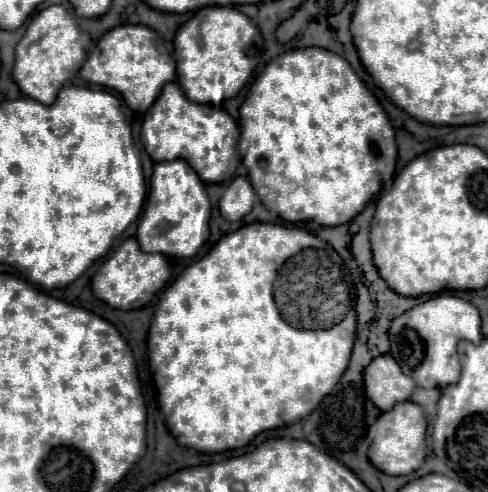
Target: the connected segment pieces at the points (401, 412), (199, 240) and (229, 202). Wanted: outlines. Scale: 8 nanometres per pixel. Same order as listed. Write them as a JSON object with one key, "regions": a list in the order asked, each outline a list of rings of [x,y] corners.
{"regions":[[[[408,400],[404,404],[396,404],[396,408],[392,408],[390,412],[384,412],[376,420],[376,430],[386,432],[386,436],[378,436],[368,448],[368,458],[378,470],[390,476],[404,476],[422,466],[426,458],[426,414],[416,402]]],[[[186,160],[158,162],[150,178],[150,194],[146,210],[138,222],[136,238],[144,252],[160,252],[170,258],[190,258],[208,240],[210,200],[204,182]]],[[[238,176],[230,182],[224,196],[220,198],[220,214],[230,222],[242,220],[252,210],[252,204],[254,204],[254,188],[248,182],[248,178]]]]}

